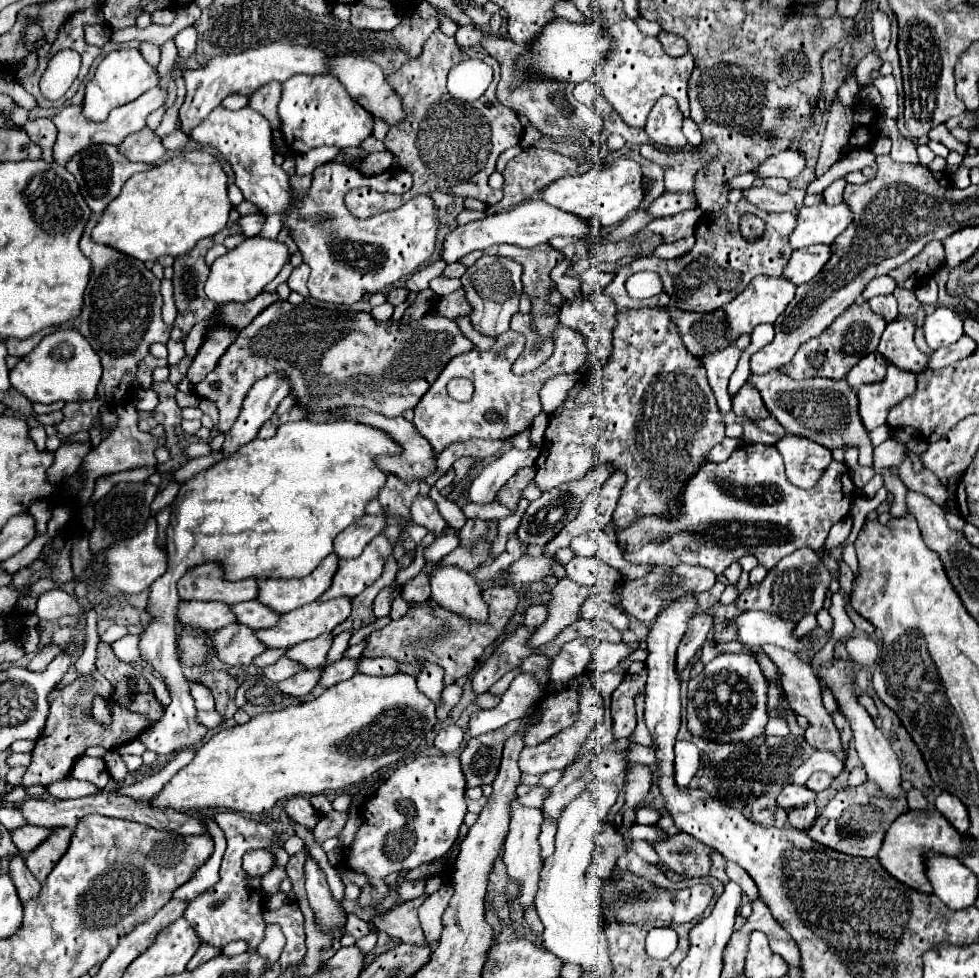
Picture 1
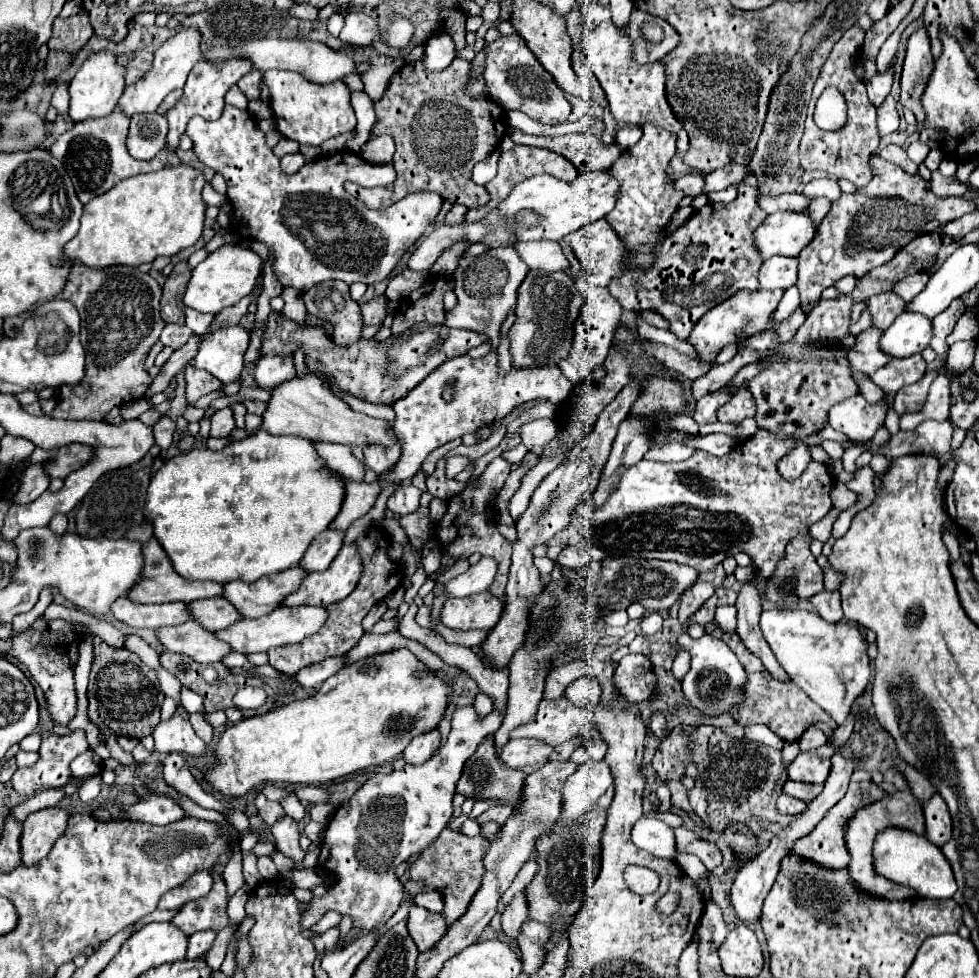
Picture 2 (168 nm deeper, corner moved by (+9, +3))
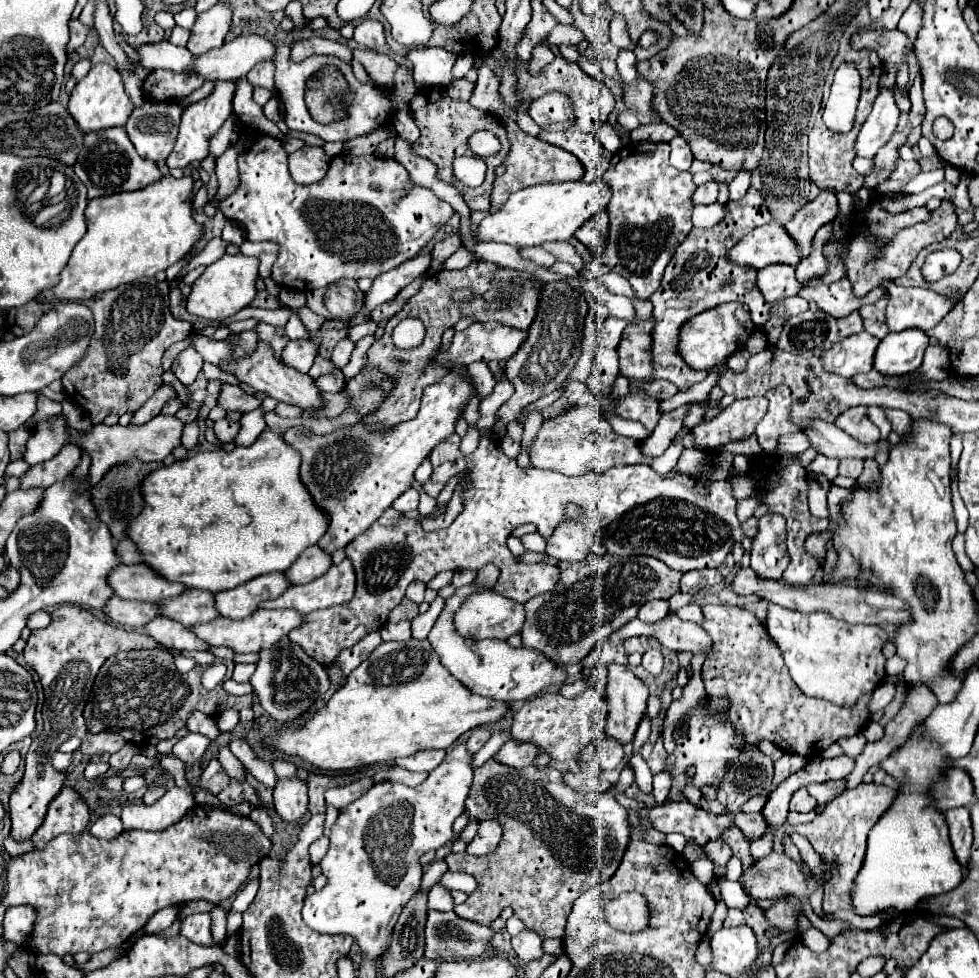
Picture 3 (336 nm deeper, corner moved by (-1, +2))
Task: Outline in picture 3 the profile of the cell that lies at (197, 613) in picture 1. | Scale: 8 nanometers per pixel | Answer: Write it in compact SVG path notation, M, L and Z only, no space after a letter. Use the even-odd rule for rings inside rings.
M118 596L108 598L102 610L110 620L128 626L128 628L144 628L152 618L160 616L160 608L148 602L128 602Z

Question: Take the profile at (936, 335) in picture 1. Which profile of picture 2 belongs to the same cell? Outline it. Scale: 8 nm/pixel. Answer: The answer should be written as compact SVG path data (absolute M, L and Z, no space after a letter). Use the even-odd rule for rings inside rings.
M904 311L880 337L880 347L892 357L908 357L922 353L930 339L934 337L932 319L922 317L922 313Z

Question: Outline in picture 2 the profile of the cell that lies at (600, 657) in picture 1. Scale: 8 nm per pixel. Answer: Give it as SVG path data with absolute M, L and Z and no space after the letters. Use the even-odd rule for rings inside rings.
M572 661L572 663L564 663L564 665L556 665L554 669L550 669L550 673L546 675L546 689L544 689L544 697L546 699L556 699L564 695L564 689L580 679L582 675L588 675L588 663L586 661Z

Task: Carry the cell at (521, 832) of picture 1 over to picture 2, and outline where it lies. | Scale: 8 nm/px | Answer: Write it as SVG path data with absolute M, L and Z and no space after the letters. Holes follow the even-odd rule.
M524 889L518 895L514 895L510 905L504 909L504 913L502 913L502 931L510 937L518 937L520 925L526 919L528 919L528 913L526 913L526 889Z

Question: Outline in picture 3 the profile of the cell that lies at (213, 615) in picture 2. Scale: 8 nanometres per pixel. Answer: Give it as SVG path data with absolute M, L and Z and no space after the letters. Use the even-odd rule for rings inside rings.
M190 588L184 594L178 594L176 598L168 598L168 602L158 602L158 606L164 616L184 626L208 622L218 616L212 594L206 590L196 590L196 588Z

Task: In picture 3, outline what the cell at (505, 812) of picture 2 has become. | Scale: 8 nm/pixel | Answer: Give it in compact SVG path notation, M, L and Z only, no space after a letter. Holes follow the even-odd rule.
M484 820L478 824L476 838L468 844L468 854L472 856L484 856L482 850L494 850L496 842L502 838L502 826L494 820Z

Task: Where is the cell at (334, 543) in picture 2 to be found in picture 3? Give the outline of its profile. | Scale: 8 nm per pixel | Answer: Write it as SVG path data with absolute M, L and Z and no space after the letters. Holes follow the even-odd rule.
M310 546L300 554L300 558L286 570L288 582L292 584L306 584L314 578L320 578L332 566L332 558L322 552L318 546Z

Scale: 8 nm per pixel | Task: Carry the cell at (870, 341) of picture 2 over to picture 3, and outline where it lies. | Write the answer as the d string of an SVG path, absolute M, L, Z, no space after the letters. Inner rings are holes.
M868 332L852 334L822 354L824 370L846 378L868 372L872 370L872 358L878 344L880 340Z

